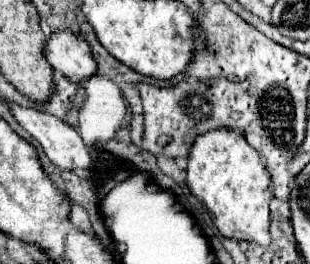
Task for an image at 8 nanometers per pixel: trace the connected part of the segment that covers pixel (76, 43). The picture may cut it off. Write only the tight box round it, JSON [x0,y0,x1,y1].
[44,28,96,84]

